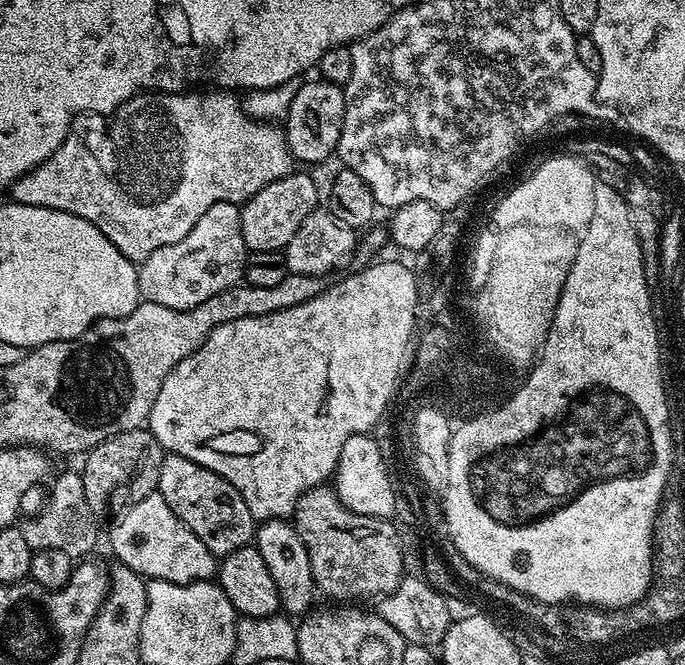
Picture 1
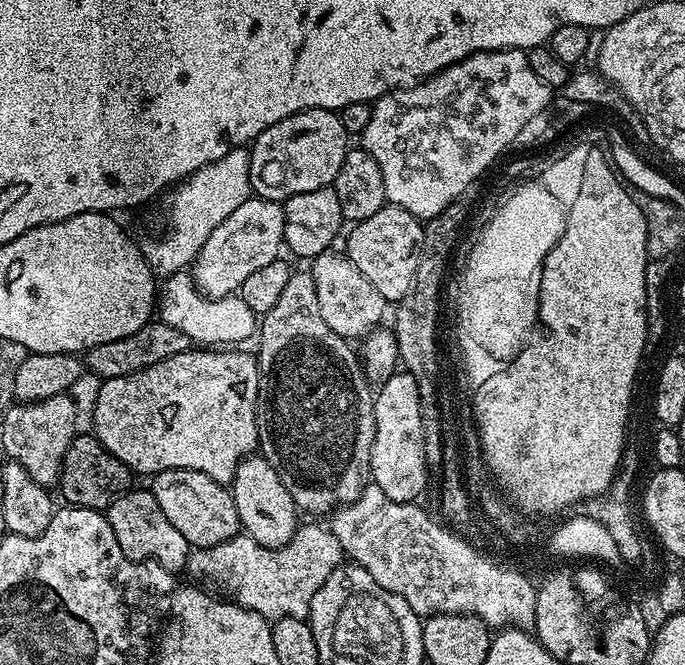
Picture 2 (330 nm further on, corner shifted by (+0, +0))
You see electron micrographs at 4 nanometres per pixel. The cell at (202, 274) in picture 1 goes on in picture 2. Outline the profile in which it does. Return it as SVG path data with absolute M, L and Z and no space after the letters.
M249 198L206 238L206 246L196 256L190 275L203 296L222 298L239 293L242 282L261 266L281 255L284 243L284 209L277 201Z

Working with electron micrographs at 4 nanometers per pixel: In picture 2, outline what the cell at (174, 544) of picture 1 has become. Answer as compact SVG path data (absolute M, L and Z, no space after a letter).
M151 490L121 492L106 509L110 526L114 530L114 538L118 538L118 546L122 546L122 554L131 560L153 560L162 565L167 572L176 574L188 563L190 545L182 538L180 531L173 526L166 514L158 507L158 498L154 498Z

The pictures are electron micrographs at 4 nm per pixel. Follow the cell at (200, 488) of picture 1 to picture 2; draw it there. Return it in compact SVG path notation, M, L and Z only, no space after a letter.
M175 468L157 472L151 477L150 490L154 498L158 498L162 514L166 514L166 519L181 532L182 538L186 538L192 548L209 548L241 535L238 506L234 506L231 491L198 470Z

